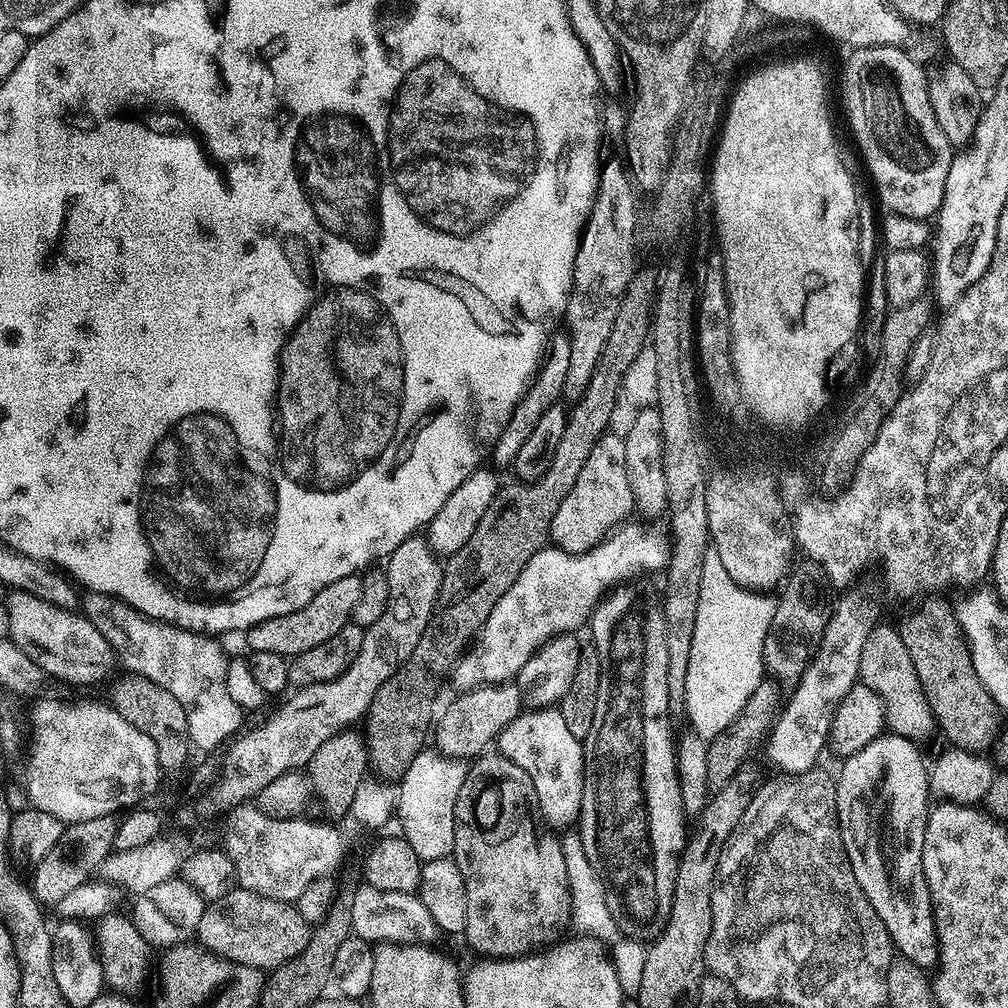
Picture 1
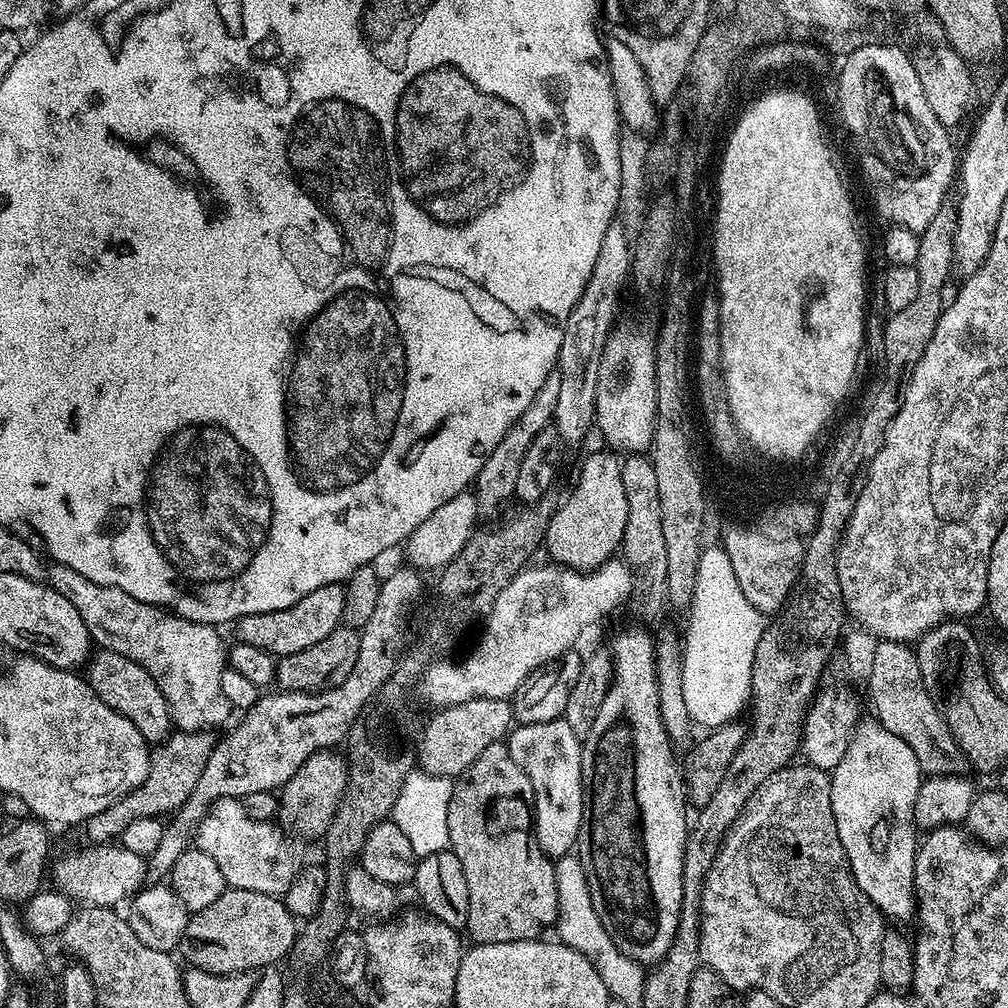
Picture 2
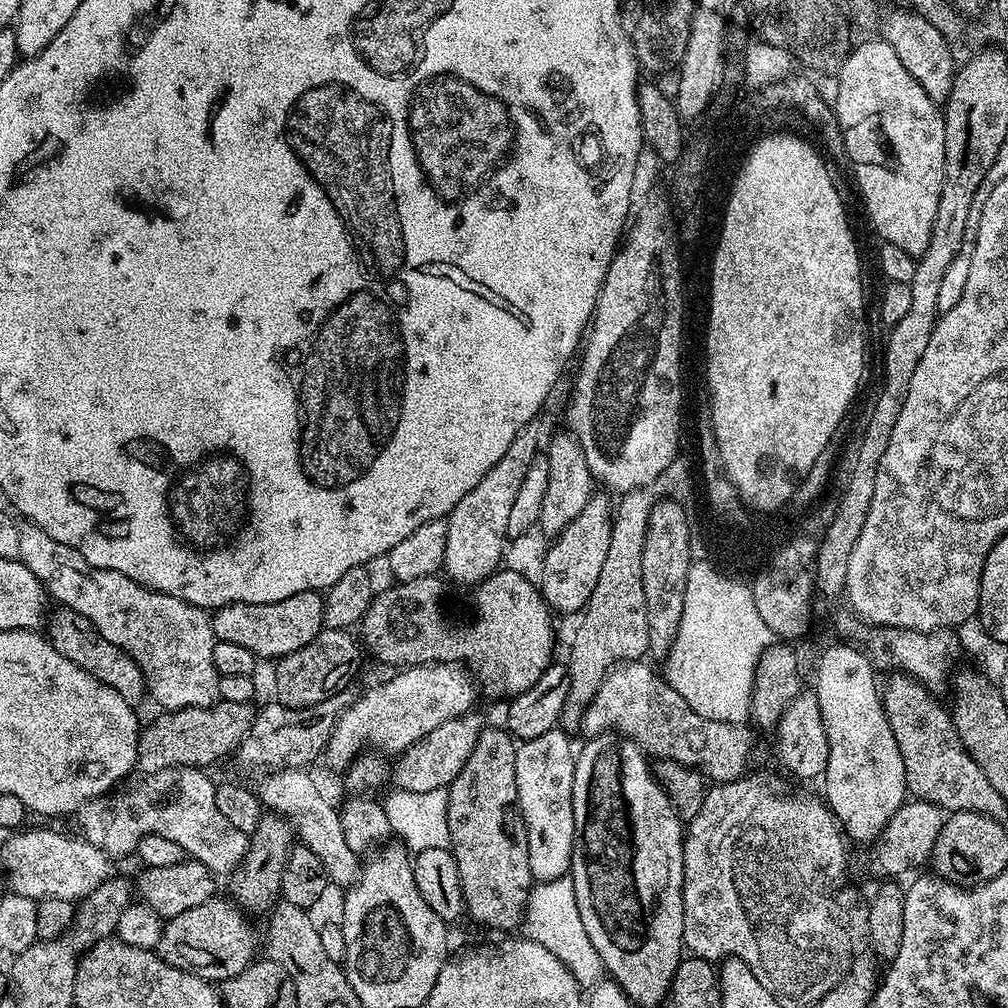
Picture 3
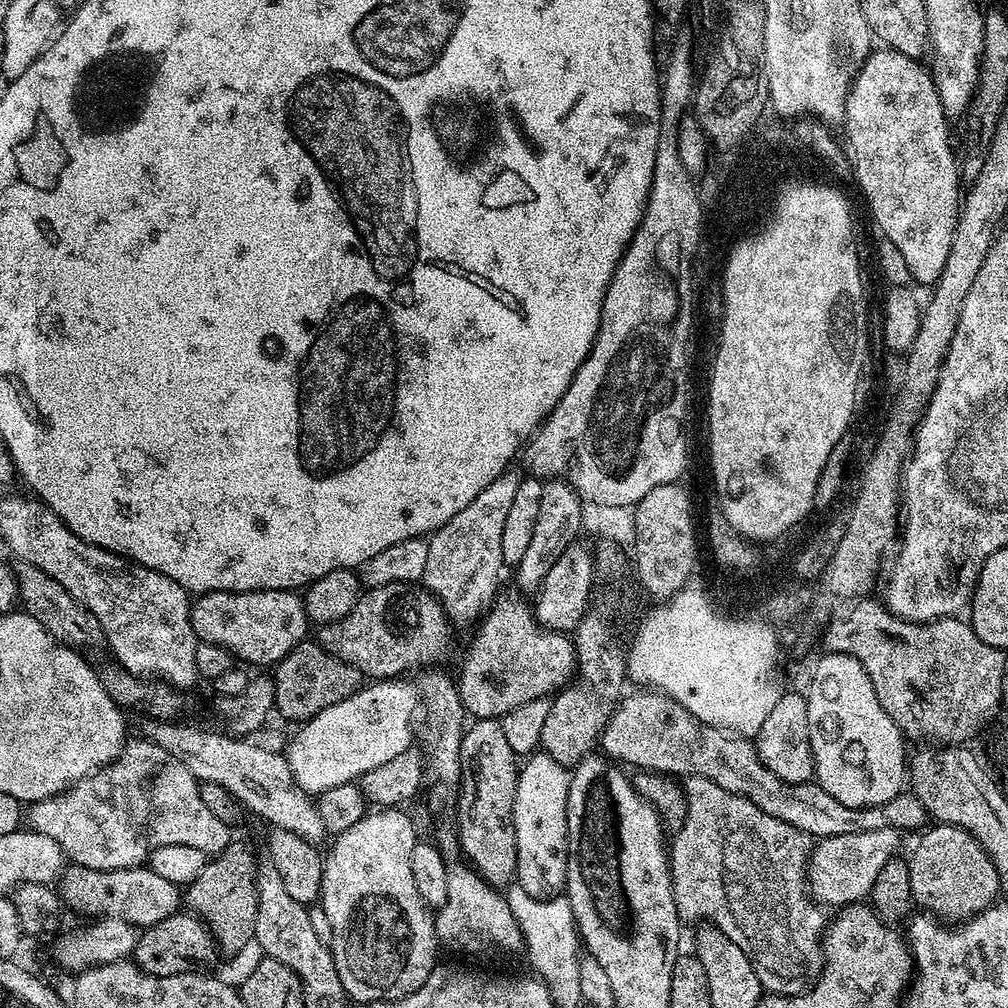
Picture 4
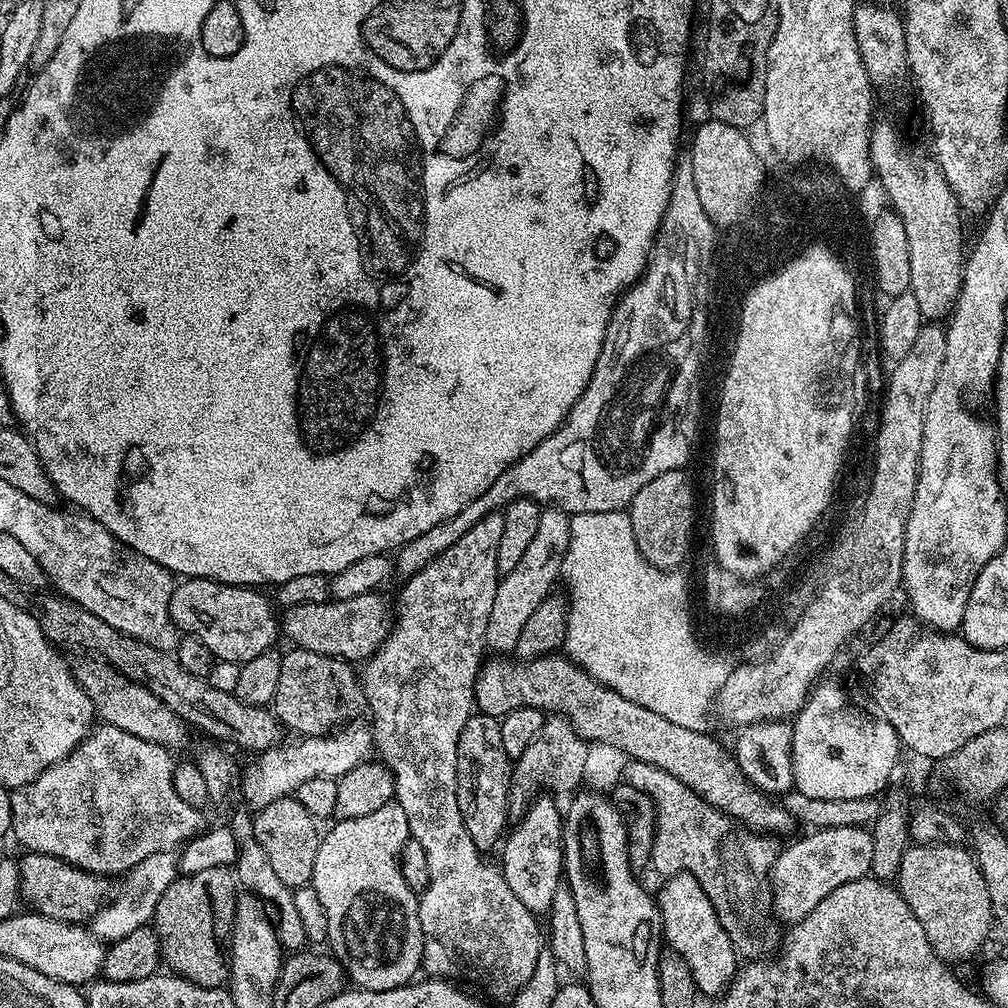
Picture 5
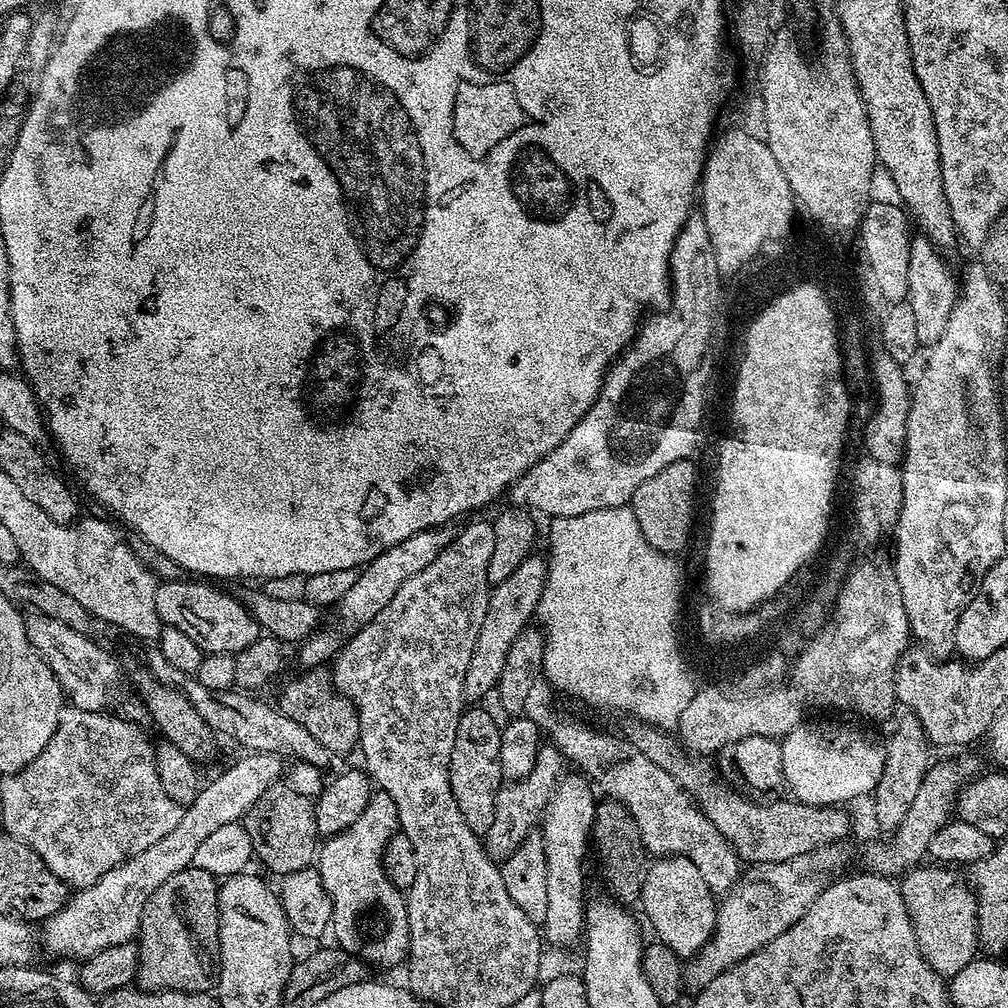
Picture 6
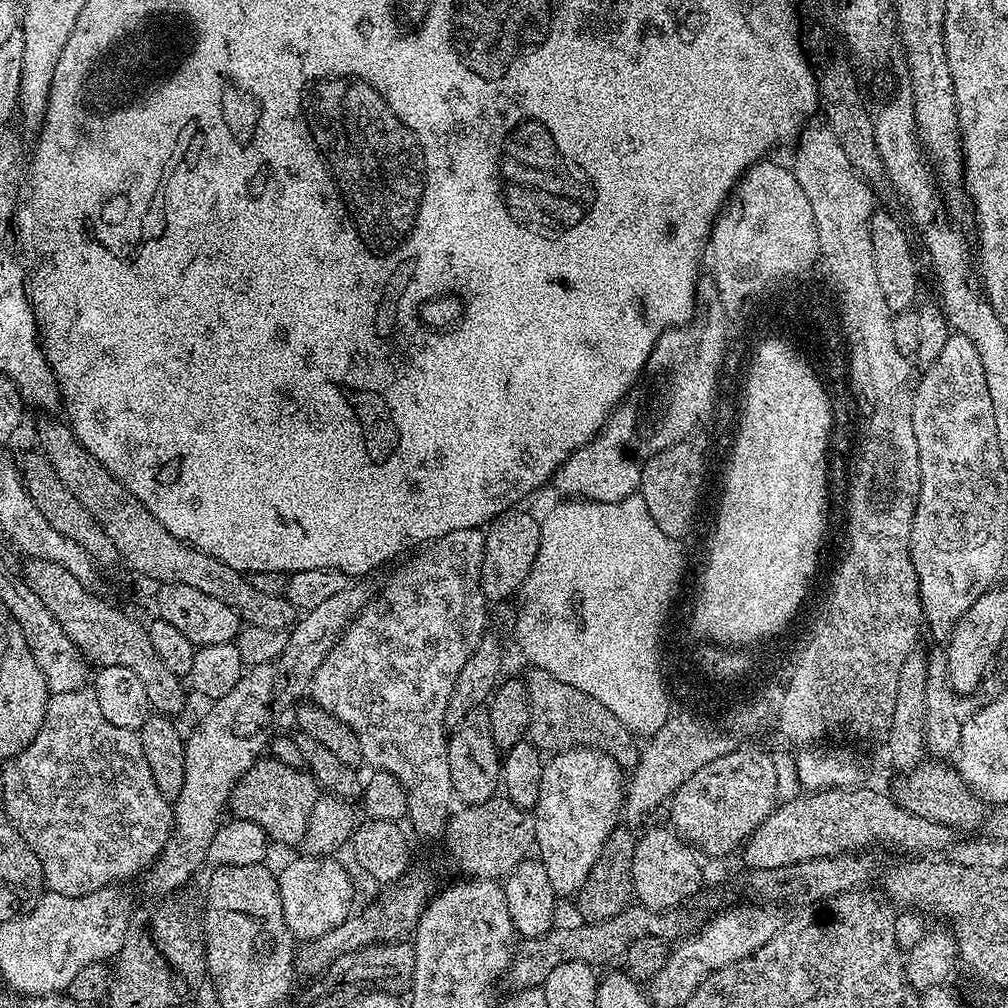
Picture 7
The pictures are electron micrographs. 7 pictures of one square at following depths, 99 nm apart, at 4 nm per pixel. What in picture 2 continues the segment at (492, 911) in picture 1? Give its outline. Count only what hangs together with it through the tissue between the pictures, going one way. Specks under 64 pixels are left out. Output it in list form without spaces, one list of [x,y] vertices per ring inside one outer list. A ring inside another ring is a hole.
[[[507,743],[486,746],[463,774],[455,777],[450,806],[446,810],[446,826],[450,830],[448,848],[462,862],[466,874],[466,891],[470,893],[470,914],[466,932],[478,944],[539,940],[556,922],[558,904],[556,865],[540,849],[534,827],[534,786],[510,754]]]

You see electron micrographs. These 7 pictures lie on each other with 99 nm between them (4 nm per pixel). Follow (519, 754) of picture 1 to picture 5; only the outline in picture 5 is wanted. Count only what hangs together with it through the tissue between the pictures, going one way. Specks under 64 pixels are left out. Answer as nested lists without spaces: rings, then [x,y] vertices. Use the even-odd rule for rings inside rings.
[[[544,799],[533,800],[528,813],[507,833],[502,844],[502,849],[504,848],[502,871],[506,878],[506,886],[514,890],[518,902],[522,902],[522,906],[526,906],[526,910],[530,910],[537,918],[551,913],[554,894],[562,887],[562,877],[565,875],[564,830],[566,824],[562,819],[561,809],[560,812],[556,809],[555,802]]]

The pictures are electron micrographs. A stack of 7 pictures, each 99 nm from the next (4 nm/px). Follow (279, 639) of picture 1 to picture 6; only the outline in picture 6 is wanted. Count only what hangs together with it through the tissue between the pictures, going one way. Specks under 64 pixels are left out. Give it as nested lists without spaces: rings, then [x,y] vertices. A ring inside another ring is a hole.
[[[177,578],[174,580],[164,580],[157,583],[156,593],[154,594],[154,606],[158,610],[158,618],[161,625],[169,624],[174,626],[174,630],[182,630],[190,642],[194,642],[200,647],[201,652],[207,654],[210,652],[226,652],[237,654],[246,651],[255,640],[262,635],[262,629],[257,620],[248,613],[248,609],[240,603],[235,595],[227,596],[220,588],[215,588],[215,583],[201,582],[196,578]]]

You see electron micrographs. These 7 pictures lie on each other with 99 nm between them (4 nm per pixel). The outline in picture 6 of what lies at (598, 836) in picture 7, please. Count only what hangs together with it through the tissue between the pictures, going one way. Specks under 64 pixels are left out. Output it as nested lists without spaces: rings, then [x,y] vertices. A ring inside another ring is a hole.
[[[568,774],[561,779],[542,817],[546,846],[546,918],[542,936],[556,948],[564,948],[576,939],[579,941],[584,931],[584,855],[588,852],[588,842],[590,846],[598,805],[598,796],[592,793],[593,785],[583,775],[575,775]]]

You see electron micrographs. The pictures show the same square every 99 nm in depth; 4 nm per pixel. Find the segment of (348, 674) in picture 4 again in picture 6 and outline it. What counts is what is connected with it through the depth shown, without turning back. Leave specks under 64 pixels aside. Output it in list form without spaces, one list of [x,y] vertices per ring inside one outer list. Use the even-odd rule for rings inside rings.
[[[312,666],[308,670],[312,676],[308,676],[308,680],[301,680],[298,676],[298,683],[288,688],[288,696],[283,696],[284,706],[280,712],[286,718],[296,716],[294,722],[310,730],[310,734],[314,734],[314,738],[318,738],[318,742],[322,742],[328,752],[355,753],[360,743],[359,716],[355,705],[347,696],[337,692],[336,685],[332,683],[331,671],[327,667]]]

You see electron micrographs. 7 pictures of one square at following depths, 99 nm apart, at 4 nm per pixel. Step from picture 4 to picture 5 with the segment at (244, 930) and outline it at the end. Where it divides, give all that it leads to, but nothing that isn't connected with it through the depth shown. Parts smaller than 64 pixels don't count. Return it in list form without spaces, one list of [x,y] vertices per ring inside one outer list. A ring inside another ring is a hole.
[[[206,870],[193,876],[177,875],[154,905],[154,931],[160,939],[160,954],[175,975],[203,988],[218,988],[227,981],[228,966],[222,944],[216,941],[216,904],[212,895],[224,888],[225,873]]]

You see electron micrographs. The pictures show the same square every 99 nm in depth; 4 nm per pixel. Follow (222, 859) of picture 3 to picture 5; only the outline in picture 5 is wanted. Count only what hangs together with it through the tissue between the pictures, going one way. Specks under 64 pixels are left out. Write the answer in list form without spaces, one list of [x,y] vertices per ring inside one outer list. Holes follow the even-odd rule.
[[[110,722],[99,726],[93,727],[71,754],[51,764],[34,782],[11,789],[11,835],[17,836],[27,851],[41,852],[109,878],[115,872],[127,873],[138,862],[150,858],[150,854],[183,845],[201,831],[202,825],[192,820],[197,809],[175,793],[173,753],[169,749],[134,738],[134,734],[126,734],[126,730],[118,730]]]

